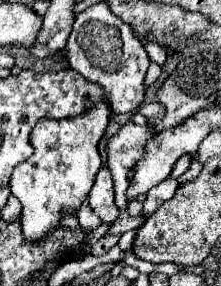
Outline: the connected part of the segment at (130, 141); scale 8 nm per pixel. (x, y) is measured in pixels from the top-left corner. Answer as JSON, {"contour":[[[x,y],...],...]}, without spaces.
{"contour":[[[129,122],[107,144],[107,166],[111,170],[113,180],[119,182],[119,192],[115,192],[115,204],[119,210],[127,208],[125,190],[129,184],[129,170],[135,166],[137,160],[145,156],[145,146],[155,136],[157,132],[151,126],[137,126]]]}

